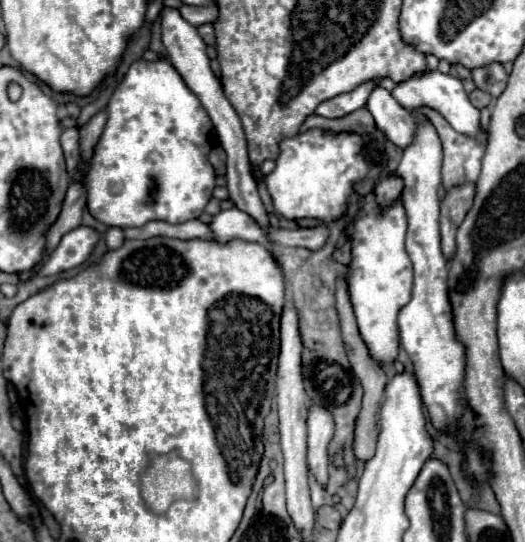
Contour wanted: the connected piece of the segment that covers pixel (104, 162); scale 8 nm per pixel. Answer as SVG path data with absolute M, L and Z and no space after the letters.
M139 59L139 61L133 61L131 67L129 67L129 71L125 73L123 81L119 83L119 87L115 89L113 95L117 95L117 97L111 97L111 99L109 99L109 107L106 107L109 119L107 119L99 143L97 143L95 149L93 149L93 157L89 159L89 177L73 177L73 175L77 173L79 163L81 163L79 129L77 129L77 127L65 129L63 135L61 135L61 145L63 145L63 151L65 151L67 171L69 171L69 175L71 175L73 181L81 179L81 181L85 183L85 187L87 187L87 209L89 209L89 213L91 213L97 221L105 223L107 227L121 227L121 229L127 229L127 227L141 227L141 225L145 225L145 223L149 223L149 221L183 223L183 221L189 221L189 219L197 219L197 217L203 213L203 209L205 209L205 205L207 205L207 201L211 199L213 189L215 189L215 171L213 171L213 165L209 163L209 151L211 151L209 131L211 131L213 125L211 125L211 119L209 119L207 111L203 109L203 105L201 105L201 109L199 109L199 99L197 99L197 95L185 85L185 81L181 79L181 75L175 71L175 67L173 67L167 59L157 59L157 61Z

